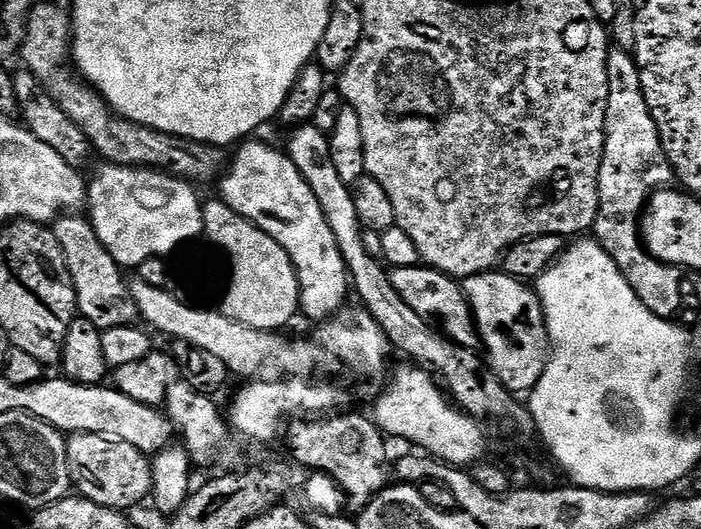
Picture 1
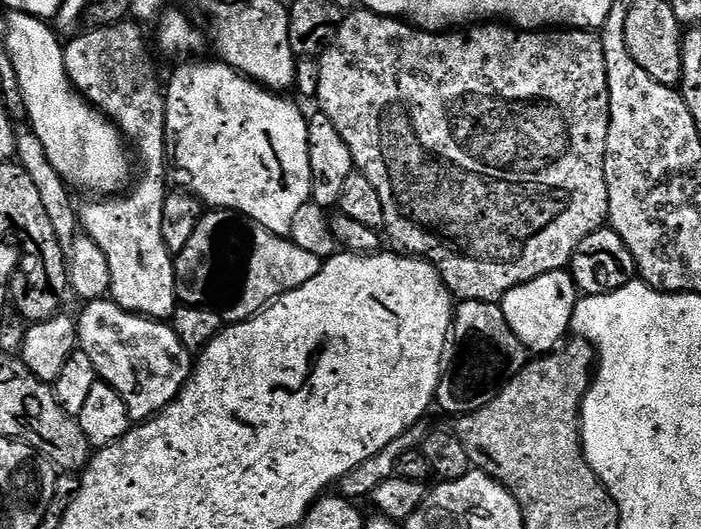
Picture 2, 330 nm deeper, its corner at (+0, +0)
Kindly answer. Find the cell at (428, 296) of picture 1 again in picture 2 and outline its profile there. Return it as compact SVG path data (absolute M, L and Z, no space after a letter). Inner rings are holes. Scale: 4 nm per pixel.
M460 300L454 308L450 340L451 355L452 352L456 355L456 372L449 371L441 379L434 404L437 409L440 407L442 411L449 412L452 418L477 412L482 410L482 406L494 402L494 398L498 398L502 389L528 365L530 359L530 353L518 338L518 334L510 330L510 322L506 322L506 314L500 309L499 303L491 300Z

